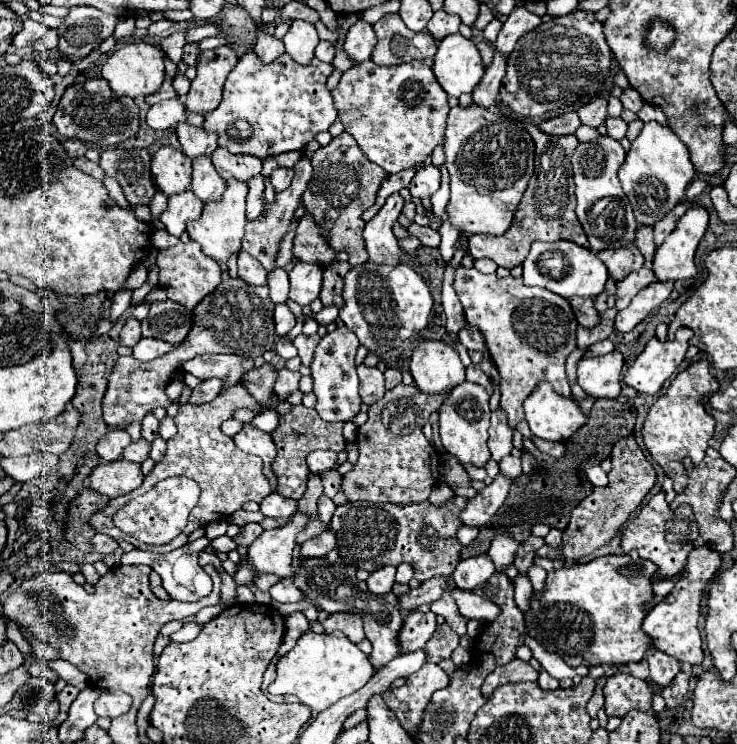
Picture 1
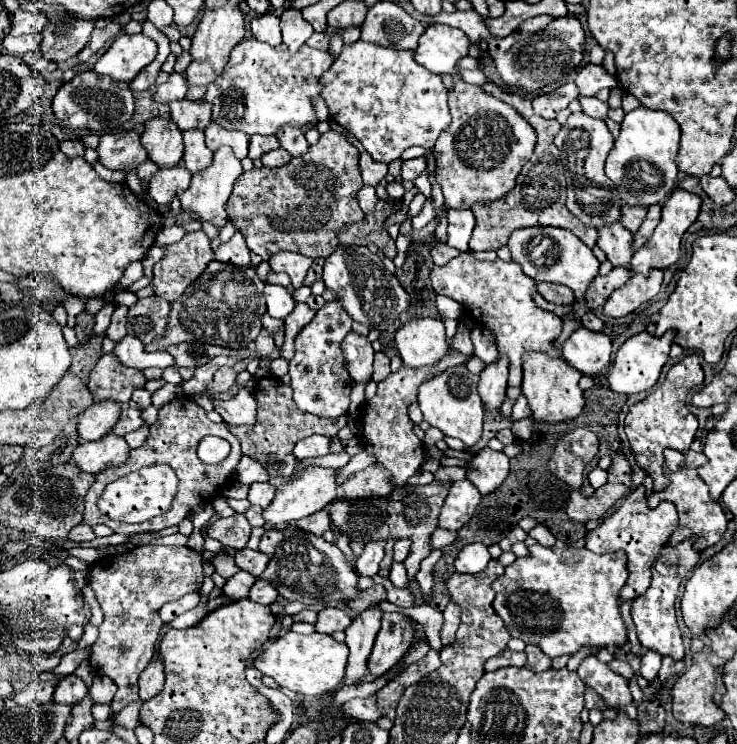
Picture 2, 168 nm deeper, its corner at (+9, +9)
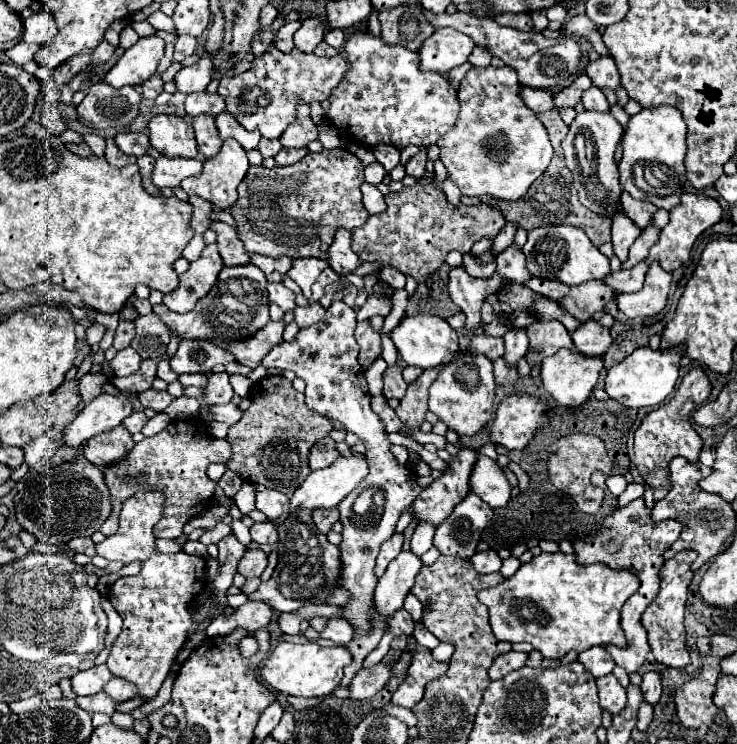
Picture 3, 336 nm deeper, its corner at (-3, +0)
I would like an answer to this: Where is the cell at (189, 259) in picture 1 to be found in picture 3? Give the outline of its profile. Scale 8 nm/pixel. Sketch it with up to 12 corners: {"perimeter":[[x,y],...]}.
{"perimeter":[[216,244],[164,296],[168,310],[190,312],[216,284],[224,262]]}

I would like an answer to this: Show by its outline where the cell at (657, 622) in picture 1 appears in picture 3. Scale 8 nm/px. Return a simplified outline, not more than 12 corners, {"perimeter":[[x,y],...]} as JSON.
{"perimeter":[[696,552],[660,568],[660,592],[642,614],[656,662],[690,664],[684,604]]}

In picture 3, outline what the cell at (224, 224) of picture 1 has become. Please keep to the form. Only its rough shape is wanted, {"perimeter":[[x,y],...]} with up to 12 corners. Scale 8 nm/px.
{"perimeter":[[228,138],[196,178],[180,186],[220,210],[238,200],[250,168],[246,150]]}

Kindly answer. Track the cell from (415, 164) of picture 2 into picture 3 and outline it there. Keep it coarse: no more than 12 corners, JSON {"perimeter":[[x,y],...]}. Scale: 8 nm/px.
{"perimeter":[[426,150],[406,162],[406,174],[420,178],[426,170]]}

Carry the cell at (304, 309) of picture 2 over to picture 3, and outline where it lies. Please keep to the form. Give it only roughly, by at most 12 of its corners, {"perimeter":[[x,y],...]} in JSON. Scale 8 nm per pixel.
{"perimeter":[[310,302],[306,308],[296,308],[300,328],[320,322],[324,308],[320,302]]}

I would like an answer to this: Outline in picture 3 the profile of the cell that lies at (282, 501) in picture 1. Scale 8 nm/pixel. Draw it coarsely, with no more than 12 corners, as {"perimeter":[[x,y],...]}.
{"perimeter":[[278,490],[256,492],[256,508],[270,520],[286,512],[288,498]]}

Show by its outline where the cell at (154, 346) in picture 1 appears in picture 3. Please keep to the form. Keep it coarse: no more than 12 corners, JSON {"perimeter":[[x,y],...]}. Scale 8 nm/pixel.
{"perimeter":[[124,348],[108,362],[114,376],[130,376],[140,368],[134,348]]}

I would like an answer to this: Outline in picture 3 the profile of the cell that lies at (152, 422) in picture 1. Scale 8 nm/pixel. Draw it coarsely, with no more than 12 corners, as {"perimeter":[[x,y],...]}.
{"perimeter":[[154,388],[140,392],[138,400],[144,408],[164,412],[176,400],[172,394]]}

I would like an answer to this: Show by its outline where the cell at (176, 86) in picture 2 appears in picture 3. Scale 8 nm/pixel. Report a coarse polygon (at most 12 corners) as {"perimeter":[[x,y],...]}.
{"perimeter":[[210,56],[182,68],[174,82],[184,94],[202,92],[212,80]]}

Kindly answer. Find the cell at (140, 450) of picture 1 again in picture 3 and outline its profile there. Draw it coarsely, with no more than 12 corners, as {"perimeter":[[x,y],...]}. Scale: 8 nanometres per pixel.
{"perimeter":[[132,412],[122,424],[130,434],[146,424],[144,412]]}

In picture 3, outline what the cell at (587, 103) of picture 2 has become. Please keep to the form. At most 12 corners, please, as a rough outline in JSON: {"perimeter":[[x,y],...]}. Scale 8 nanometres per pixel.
{"perimeter":[[596,86],[582,94],[586,110],[608,112],[606,96]]}

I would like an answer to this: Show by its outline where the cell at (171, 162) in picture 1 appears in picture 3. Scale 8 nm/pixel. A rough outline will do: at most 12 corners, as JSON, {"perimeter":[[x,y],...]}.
{"perimeter":[[158,114],[150,144],[164,156],[200,158],[192,124]]}

